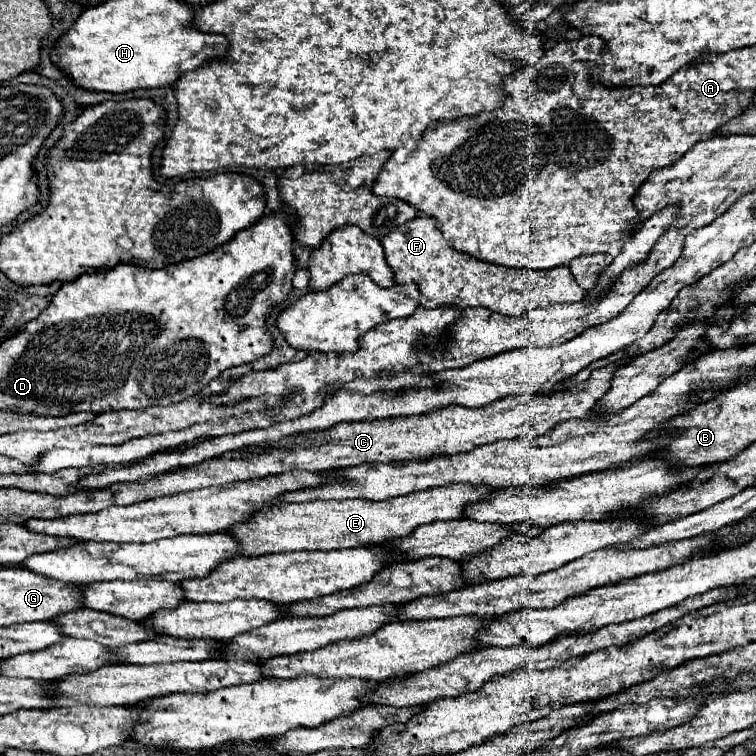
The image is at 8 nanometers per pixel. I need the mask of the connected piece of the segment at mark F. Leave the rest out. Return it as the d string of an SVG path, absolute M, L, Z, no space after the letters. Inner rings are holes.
M416 216L382 240L386 262L392 268L396 284L414 282L420 290L420 306L482 306L498 314L520 316L524 310L548 304L580 302L586 292L576 284L568 266L556 266L552 270L528 270L528 268L506 268L482 262L468 254L460 254L450 248L442 238L440 226L430 216Z

